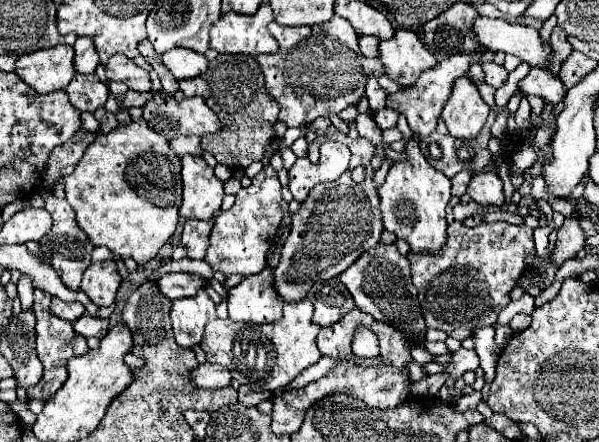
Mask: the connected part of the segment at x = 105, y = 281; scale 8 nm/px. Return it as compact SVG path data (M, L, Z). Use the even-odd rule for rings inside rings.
M103 261L103 263L91 263L89 269L83 273L81 291L85 291L87 297L97 307L109 307L115 301L119 285L121 285L121 277L117 273L115 263Z

